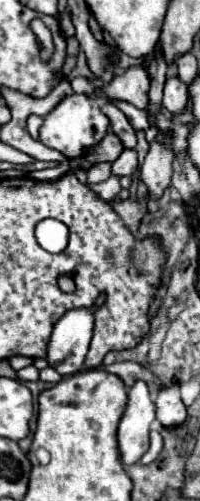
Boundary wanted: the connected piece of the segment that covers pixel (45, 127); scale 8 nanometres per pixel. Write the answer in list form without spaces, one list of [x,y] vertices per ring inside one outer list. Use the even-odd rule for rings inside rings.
[[[74,94],[63,99],[49,115],[43,117],[43,125],[39,129],[39,141],[51,149],[57,149],[67,159],[81,159],[91,149],[95,149],[107,133],[109,133],[107,117],[101,113],[99,103],[87,95]]]

